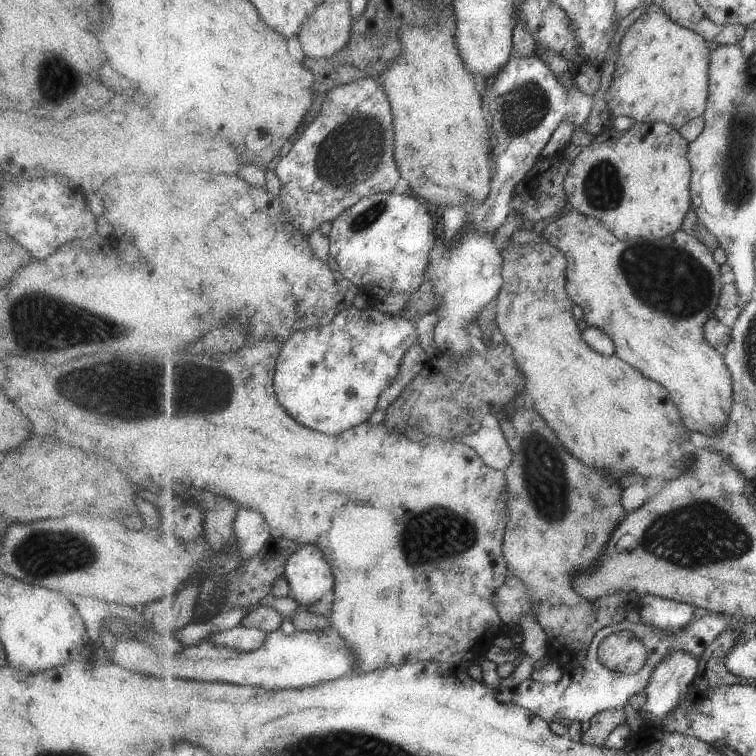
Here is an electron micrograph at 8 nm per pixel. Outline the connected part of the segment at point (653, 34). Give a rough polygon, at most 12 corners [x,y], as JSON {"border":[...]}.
{"border":[[648,9],[621,38],[613,119],[703,117],[702,34]]}

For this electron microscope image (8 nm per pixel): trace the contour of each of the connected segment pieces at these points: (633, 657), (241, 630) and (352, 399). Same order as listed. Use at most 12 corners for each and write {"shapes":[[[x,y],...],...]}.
{"shapes":[[[636,633],[604,638],[598,655],[609,669],[634,675],[649,653]],[[239,625],[207,639],[231,650],[253,652],[269,632]],[[353,305],[284,342],[278,398],[328,435],[371,418],[415,322]]]}

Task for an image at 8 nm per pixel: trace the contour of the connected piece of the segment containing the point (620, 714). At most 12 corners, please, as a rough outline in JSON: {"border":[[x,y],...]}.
{"border":[[607,709],[590,720],[582,741],[606,746],[627,722],[623,710]]}

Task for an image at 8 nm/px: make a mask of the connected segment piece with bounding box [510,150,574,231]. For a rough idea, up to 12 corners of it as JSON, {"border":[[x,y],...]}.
{"border":[[562,150],[540,157],[531,183],[521,182],[510,207],[520,229],[559,213],[573,161]]}

